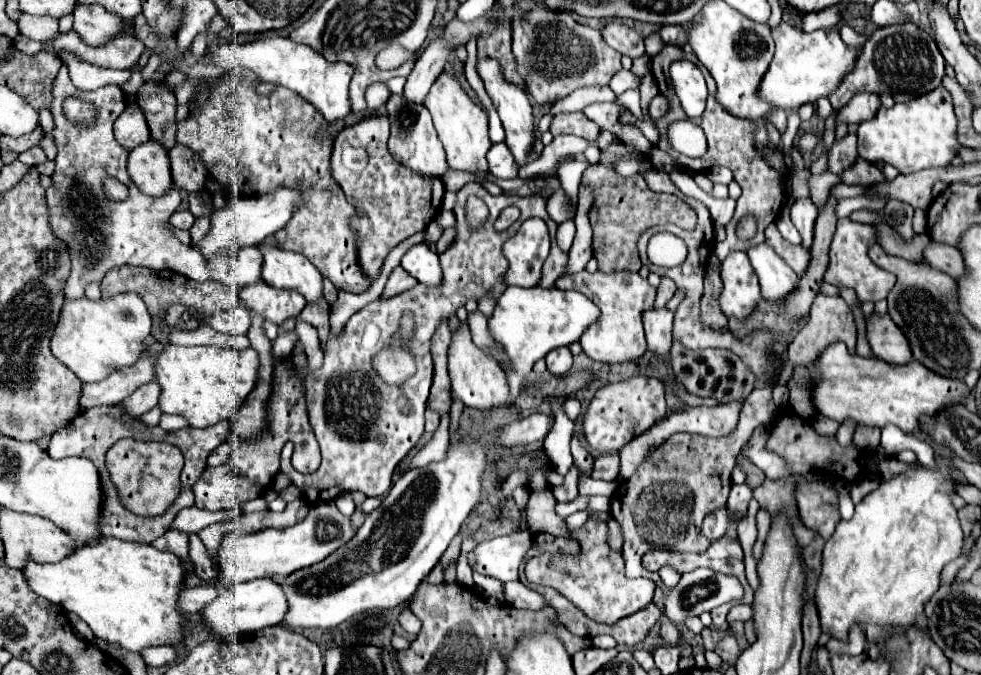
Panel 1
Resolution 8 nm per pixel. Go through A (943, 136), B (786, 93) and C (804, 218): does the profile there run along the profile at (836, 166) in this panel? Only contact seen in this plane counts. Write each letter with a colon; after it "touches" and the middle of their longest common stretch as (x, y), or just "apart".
A: touches (857, 142)
B: apart
C: apart

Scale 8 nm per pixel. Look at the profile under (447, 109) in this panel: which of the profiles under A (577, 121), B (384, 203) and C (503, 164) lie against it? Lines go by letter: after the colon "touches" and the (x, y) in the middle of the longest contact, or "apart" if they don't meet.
A: apart
B: apart
C: touches (486, 158)

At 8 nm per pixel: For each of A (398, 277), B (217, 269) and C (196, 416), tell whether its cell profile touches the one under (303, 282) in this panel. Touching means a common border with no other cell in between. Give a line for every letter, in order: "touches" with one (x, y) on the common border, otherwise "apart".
A: apart
B: touches (261, 261)
C: apart

